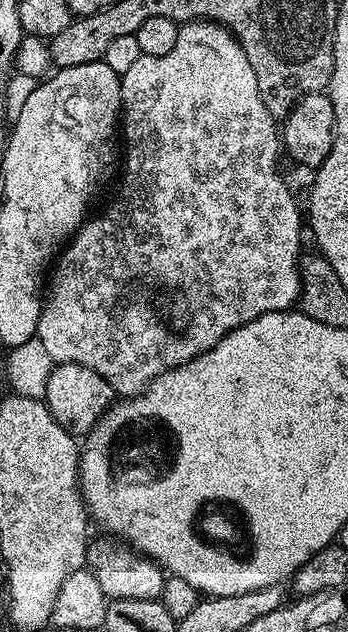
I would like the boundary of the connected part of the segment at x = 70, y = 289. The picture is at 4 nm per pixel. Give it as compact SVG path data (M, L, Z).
M193 19L191 23L181 26L178 41L170 53L163 57L140 55L132 68L126 69L126 73L120 76L120 106L122 174L119 176L120 188L116 191L116 200L101 215L93 214L84 222L55 260L56 276L52 279L52 288L49 291L47 288L46 298L40 308L35 338L42 343L53 364L77 363L92 369L112 386L117 396L135 397L159 375L197 359L234 329L266 313L287 311L297 306L300 298L302 207L296 204L287 181L276 172L276 158L282 155L278 120L268 112L266 105L262 105L254 65L250 65L246 53L242 53L242 45L238 45L235 35L220 24L210 23L207 19Z

